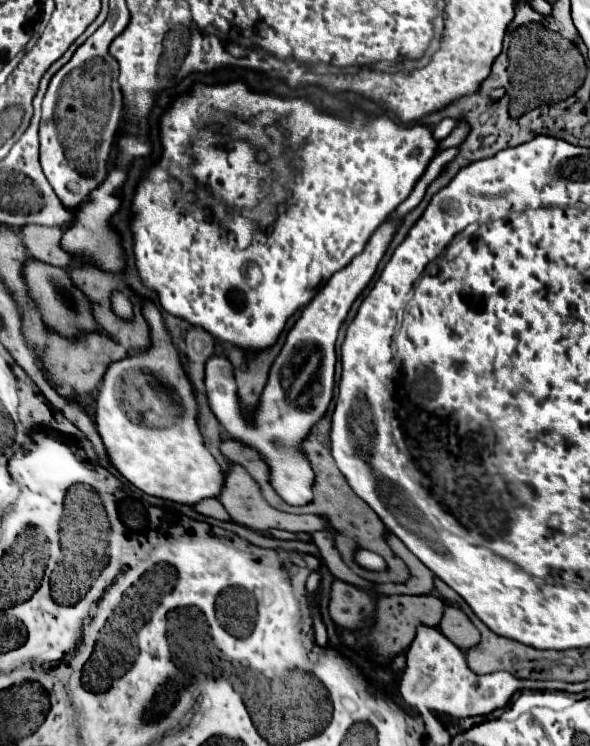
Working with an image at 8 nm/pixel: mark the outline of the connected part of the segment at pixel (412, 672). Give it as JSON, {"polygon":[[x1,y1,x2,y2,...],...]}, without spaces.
{"polygon":[[427,626,417,630,417,636,409,646,407,668,399,684,399,692,407,704,421,704,431,712,447,714,451,718,491,714,493,710,503,708,517,690,523,690,523,680,507,672,493,672,485,676,473,674,469,666,465,666,465,652,449,642,437,628]]}

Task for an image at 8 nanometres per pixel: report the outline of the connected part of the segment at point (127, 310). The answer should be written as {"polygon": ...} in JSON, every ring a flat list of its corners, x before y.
{"polygon":[[113,292,111,294,111,310,113,314,117,314,117,318,121,320,133,320,133,304,131,300,121,294,121,292]]}

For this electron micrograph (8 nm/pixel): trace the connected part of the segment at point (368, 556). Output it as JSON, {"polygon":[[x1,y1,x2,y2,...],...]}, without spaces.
{"polygon":[[357,548,357,552,353,554,357,566,365,568,365,570,371,570,371,572,381,572,381,570,387,570,387,564,385,560,375,554,375,552,369,552,369,550,363,550,363,548]]}

